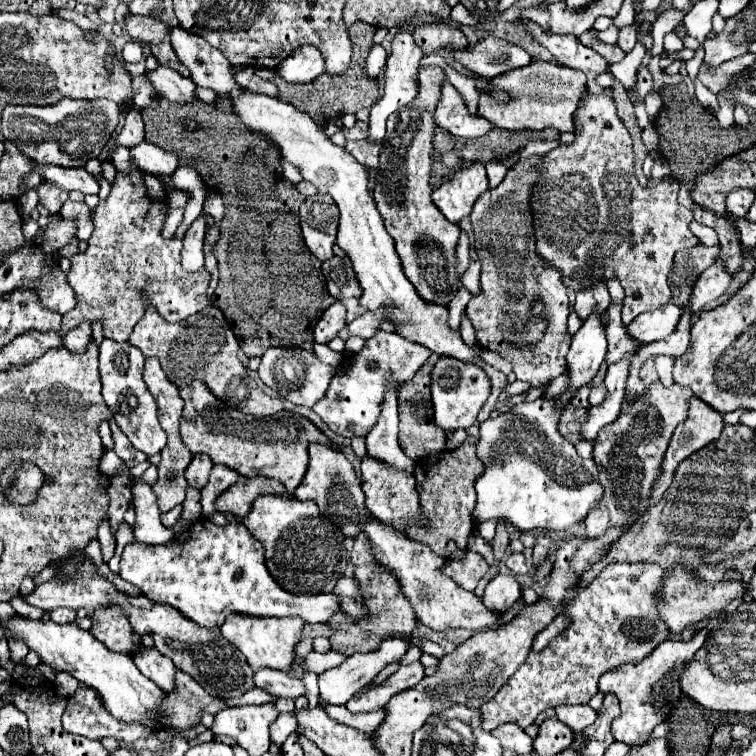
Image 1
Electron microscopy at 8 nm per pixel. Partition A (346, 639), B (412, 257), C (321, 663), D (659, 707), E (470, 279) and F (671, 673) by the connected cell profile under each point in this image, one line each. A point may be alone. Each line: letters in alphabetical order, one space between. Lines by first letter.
A
B
C
D F
E

